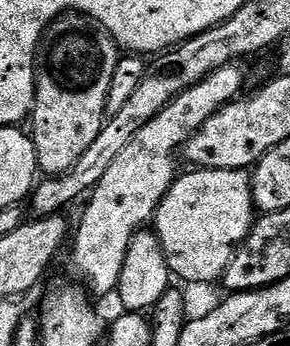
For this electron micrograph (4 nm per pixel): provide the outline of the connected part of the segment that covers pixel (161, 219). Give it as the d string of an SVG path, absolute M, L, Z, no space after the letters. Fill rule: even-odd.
M194 168L189 171L191 174L175 177L174 183L170 186L170 191L164 196L164 200L159 204L158 211L154 214L152 219L153 233L158 235L160 244L164 248L164 256L166 263L170 269L171 275L175 279L182 278L183 283L192 281L210 281L217 283L223 277L225 270L229 266L232 251L239 247L243 241L250 234L256 221L256 207L254 204L254 193L250 187L252 181L251 175L245 170L204 170L201 168Z

